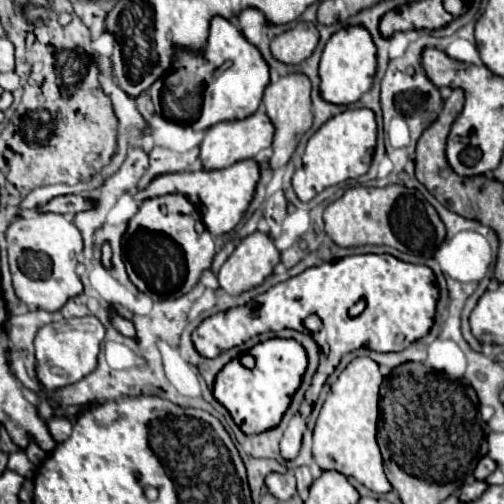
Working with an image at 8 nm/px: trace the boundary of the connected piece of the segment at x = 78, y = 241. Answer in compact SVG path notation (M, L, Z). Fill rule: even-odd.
M41 214L33 220L17 218L7 228L7 246L15 294L29 308L57 312L69 298L83 292L83 284L75 272L77 256L83 252L83 236L61 214Z

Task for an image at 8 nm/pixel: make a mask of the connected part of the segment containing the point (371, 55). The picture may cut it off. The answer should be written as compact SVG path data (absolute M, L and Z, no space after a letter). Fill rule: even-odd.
M343 26L329 38L319 64L321 96L327 102L331 104L357 102L371 88L375 74L377 74L377 46L365 26Z

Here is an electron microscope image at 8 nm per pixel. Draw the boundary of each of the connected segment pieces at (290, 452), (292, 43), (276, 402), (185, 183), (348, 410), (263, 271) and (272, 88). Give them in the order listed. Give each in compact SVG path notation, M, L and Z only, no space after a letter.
M293 416L281 440L281 456L285 460L293 460L297 456L302 445L303 428L305 428L303 416Z
M299 22L295 28L271 40L271 52L285 64L299 64L309 58L319 42L319 32L313 22Z
M271 338L261 342L253 346L249 354L257 362L255 368L249 370L239 362L239 358L233 358L219 370L213 394L229 410L231 418L245 434L259 434L277 426L287 406L291 404L291 398L299 388L307 368L307 354L299 342L285 338Z
M247 158L247 160L235 162L233 166L225 170L195 170L195 172L175 172L175 174L155 176L145 188L133 194L133 200L143 202L147 198L161 196L161 194L173 194L173 192L185 194L199 208L207 230L213 236L219 236L219 234L231 232L239 224L249 202L253 200L257 180L259 180L259 164L253 158Z
M355 358L331 384L331 392L321 408L313 430L313 458L323 470L337 470L353 476L377 494L391 490L383 472L383 458L377 443L379 419L379 386L383 376L371 358Z
M253 232L239 242L235 252L221 266L217 274L219 286L227 294L237 296L263 284L277 262L279 250L275 248L273 240L263 232Z
M287 74L281 76L277 82L271 82L265 88L263 104L267 108L269 118L275 124L275 138L273 138L273 156L271 156L271 168L285 166L295 152L299 138L313 126L313 114L311 114L311 80L305 74Z

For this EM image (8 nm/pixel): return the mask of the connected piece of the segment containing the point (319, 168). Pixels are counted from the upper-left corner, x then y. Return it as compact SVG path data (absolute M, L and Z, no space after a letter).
M355 108L345 110L337 116L333 116L321 130L317 130L305 148L303 156L303 168L295 172L293 176L293 190L299 196L301 202L313 200L319 192L323 192L329 186L335 186L349 178L363 176L373 160L373 150L377 144L377 122L375 114L369 108Z

